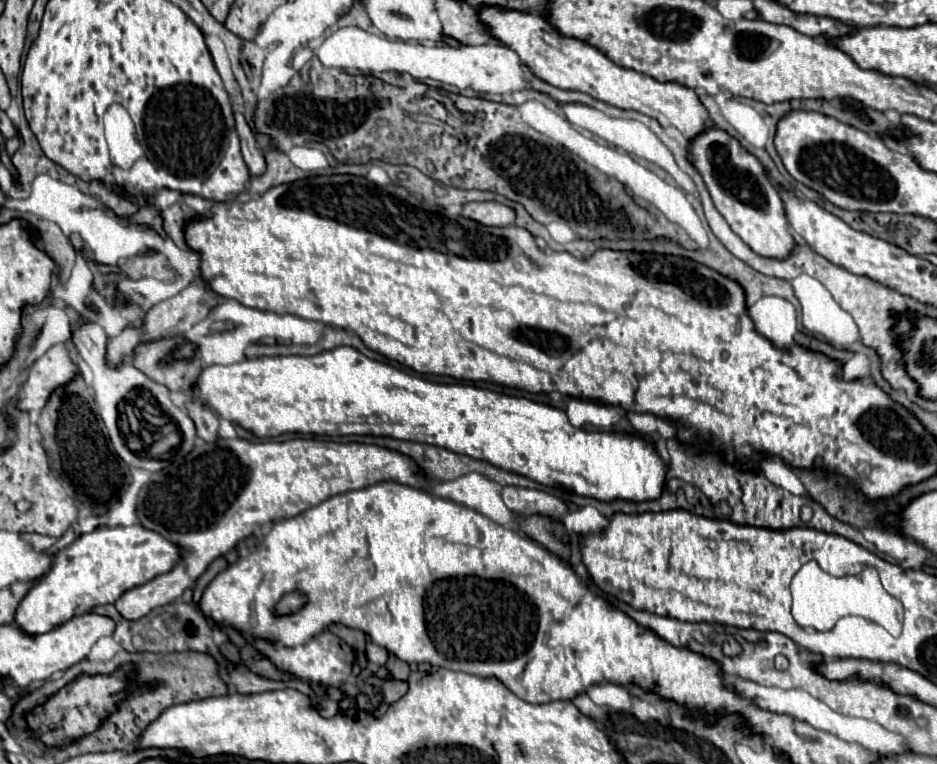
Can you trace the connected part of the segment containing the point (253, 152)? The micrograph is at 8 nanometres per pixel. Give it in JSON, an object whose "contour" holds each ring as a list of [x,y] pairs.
{"contour":[[[236,112],[236,130],[242,142],[242,156],[246,166],[250,168],[250,174],[262,174],[262,170],[266,170],[266,162],[262,158],[262,152],[256,146],[256,136],[252,132],[252,128],[248,126],[246,118],[242,112]]]}

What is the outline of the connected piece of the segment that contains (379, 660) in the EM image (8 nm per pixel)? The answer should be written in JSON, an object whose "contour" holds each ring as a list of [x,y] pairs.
{"contour":[[[368,642],[368,644],[366,644],[366,656],[368,656],[370,662],[374,662],[374,664],[378,664],[378,666],[384,666],[386,660],[388,660],[388,652],[386,652],[382,646],[374,644],[374,642]]]}

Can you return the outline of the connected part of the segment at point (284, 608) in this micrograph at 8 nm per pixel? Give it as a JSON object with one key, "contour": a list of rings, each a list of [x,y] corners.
{"contour":[[[292,592],[292,594],[284,596],[284,598],[278,602],[278,606],[276,606],[276,612],[278,612],[278,614],[290,614],[290,612],[296,612],[296,610],[298,610],[298,608],[300,608],[304,602],[306,602],[304,594]]]}

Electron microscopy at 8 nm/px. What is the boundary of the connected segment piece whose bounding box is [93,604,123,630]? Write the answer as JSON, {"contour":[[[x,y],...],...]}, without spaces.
{"contour":[[[113,604],[95,607],[93,612],[112,618],[116,623],[116,630],[118,630],[118,624],[120,624],[120,620],[122,620],[123,617],[118,613]]]}

